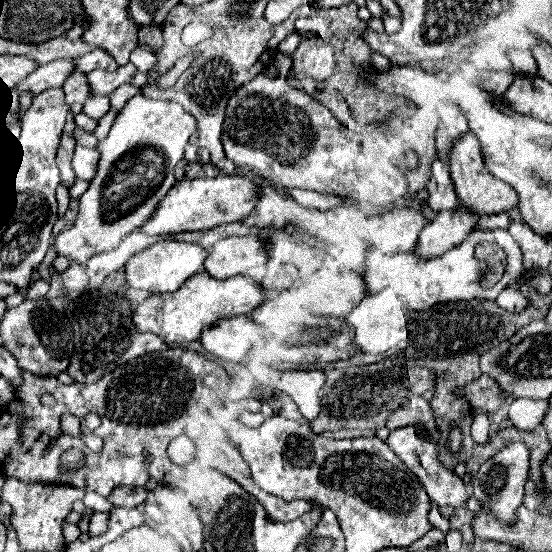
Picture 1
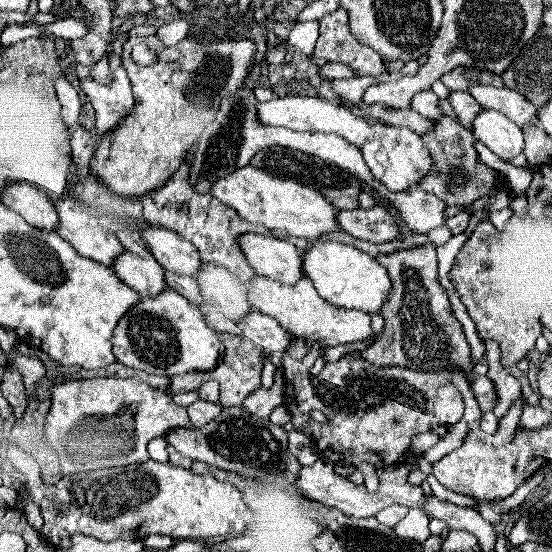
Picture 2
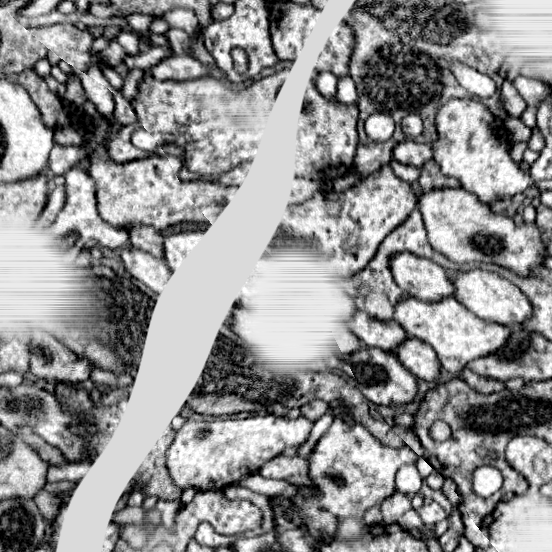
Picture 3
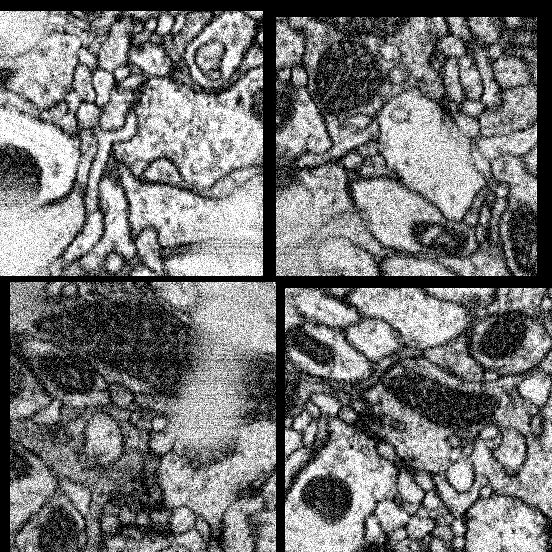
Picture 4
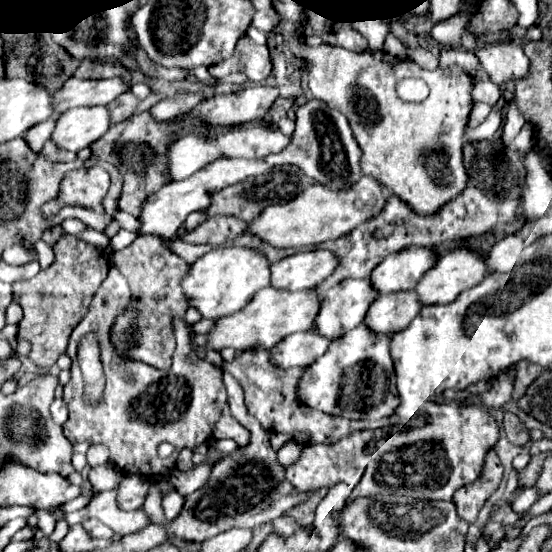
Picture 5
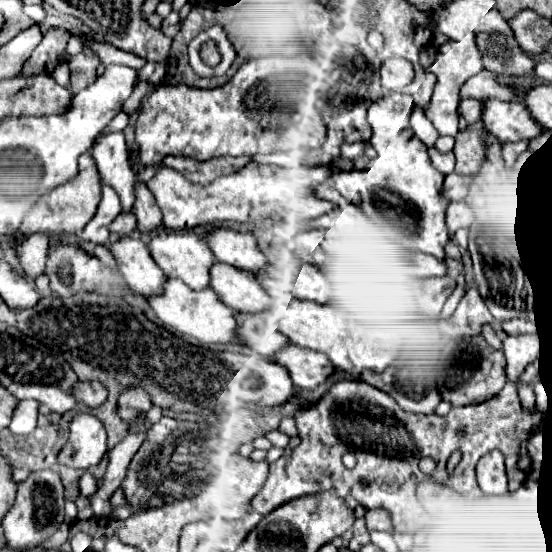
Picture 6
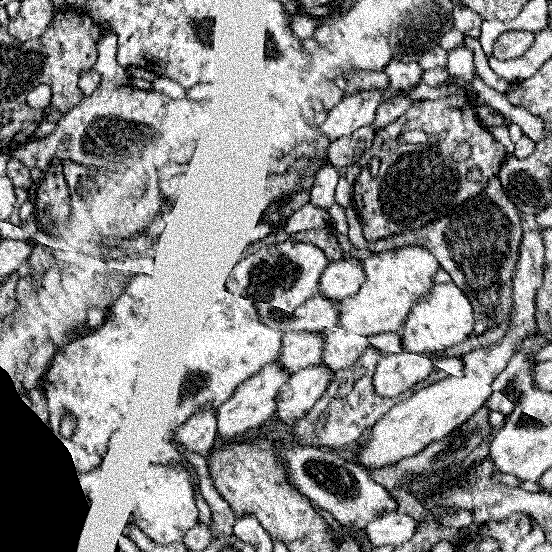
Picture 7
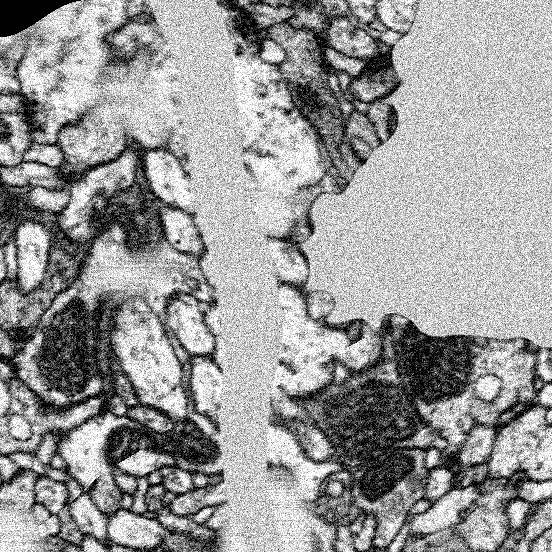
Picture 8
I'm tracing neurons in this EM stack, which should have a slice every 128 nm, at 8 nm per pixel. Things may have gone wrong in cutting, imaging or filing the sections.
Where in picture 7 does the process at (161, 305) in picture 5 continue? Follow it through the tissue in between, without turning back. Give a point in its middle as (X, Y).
(475, 249)

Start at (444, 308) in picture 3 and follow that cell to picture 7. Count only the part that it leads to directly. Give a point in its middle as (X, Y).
(392, 278)

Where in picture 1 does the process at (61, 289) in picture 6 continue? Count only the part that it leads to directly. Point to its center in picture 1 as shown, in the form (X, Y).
(404, 282)

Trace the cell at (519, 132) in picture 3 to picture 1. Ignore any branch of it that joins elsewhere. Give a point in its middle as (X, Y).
(83, 138)

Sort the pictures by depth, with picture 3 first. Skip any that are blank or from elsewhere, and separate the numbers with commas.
3, 4, 6, 1, 8, 7, 2, 5

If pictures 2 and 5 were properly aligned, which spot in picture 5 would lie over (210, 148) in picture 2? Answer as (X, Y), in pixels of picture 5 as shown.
(353, 176)

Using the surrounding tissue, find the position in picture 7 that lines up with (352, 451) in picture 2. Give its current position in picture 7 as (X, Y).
(411, 133)

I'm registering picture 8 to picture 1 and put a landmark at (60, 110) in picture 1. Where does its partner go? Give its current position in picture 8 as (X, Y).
(133, 530)

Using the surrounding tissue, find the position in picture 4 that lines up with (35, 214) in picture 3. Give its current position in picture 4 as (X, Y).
(55, 246)

